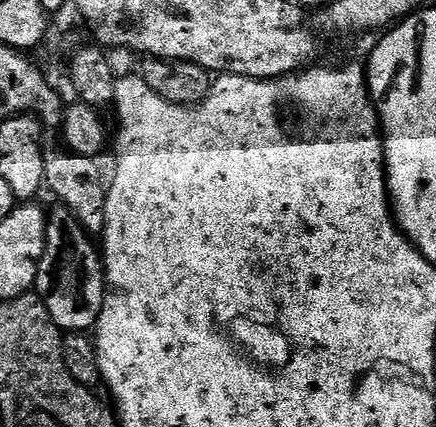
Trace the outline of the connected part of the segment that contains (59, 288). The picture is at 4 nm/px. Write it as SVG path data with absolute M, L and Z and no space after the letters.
M65 208L50 210L46 219L46 251L38 265L36 293L48 308L52 320L64 332L90 332L98 325L102 304L106 300L108 287L104 273L104 258L95 239L74 219Z

